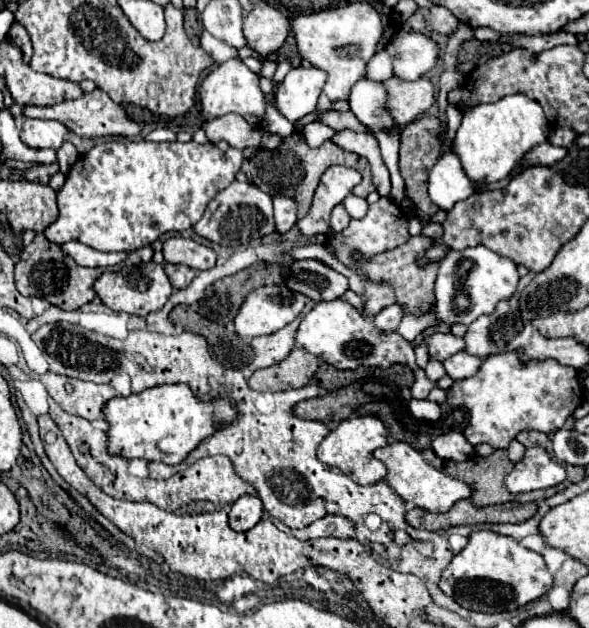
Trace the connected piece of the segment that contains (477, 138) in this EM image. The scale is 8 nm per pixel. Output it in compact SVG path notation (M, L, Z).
M517 93L465 111L455 135L455 153L471 181L497 183L503 181L533 147L545 143L547 135L549 121L545 119L543 107L527 95Z

